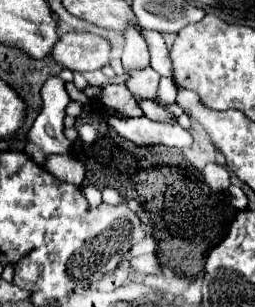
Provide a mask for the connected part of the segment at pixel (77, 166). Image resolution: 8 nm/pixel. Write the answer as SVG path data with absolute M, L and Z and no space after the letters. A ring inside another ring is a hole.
M48 155L44 161L44 167L56 175L60 181L68 181L74 185L80 185L84 181L84 165L80 161L76 161L70 155Z

